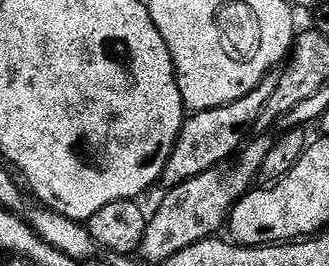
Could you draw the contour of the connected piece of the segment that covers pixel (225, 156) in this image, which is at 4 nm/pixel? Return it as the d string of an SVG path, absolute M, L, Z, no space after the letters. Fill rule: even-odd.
M273 69L253 91L246 93L246 97L238 97L238 101L230 101L224 107L189 114L178 133L178 141L170 153L170 161L166 161L163 186L169 189L182 185L207 170L227 164L256 131L258 117L262 117L262 109L266 109L270 97L274 97L274 89L278 89L279 80L280 71Z

